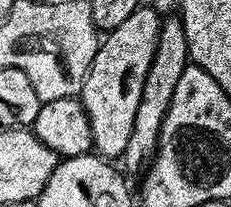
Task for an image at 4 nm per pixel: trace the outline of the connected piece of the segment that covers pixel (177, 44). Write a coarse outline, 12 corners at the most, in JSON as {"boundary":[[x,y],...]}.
{"boundary":[[180,17],[161,23],[123,155],[140,175],[157,155],[179,76],[190,65]]}

